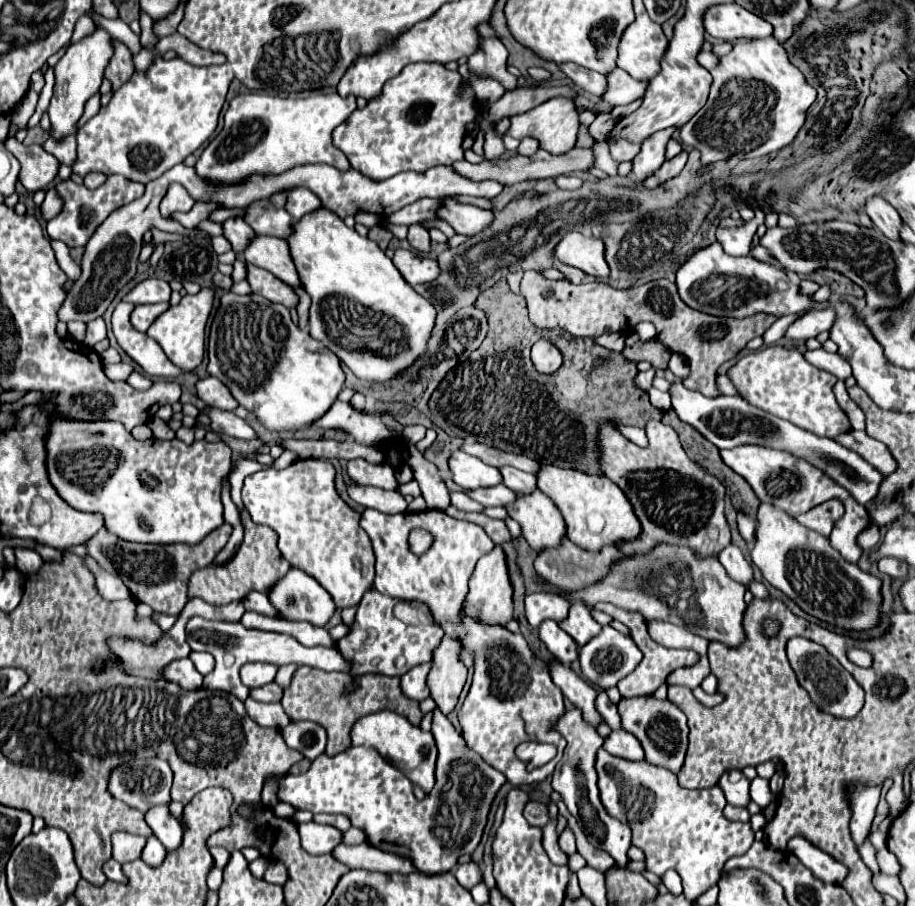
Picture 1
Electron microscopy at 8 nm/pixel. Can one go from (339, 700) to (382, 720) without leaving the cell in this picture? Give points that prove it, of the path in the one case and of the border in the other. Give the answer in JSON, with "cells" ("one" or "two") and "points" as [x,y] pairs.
{"cells":"two","points":[[352,746],[350,732],[353,725],[361,717],[376,713],[377,711],[389,710],[397,712],[399,715],[405,716],[413,725],[420,726]]}

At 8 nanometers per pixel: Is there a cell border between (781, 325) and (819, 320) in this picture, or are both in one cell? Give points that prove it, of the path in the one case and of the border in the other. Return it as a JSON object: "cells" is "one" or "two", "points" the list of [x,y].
{"cells":"two","points":[[785,336],[787,329],[797,319],[800,319],[803,315],[806,315],[808,313],[808,310]]}

